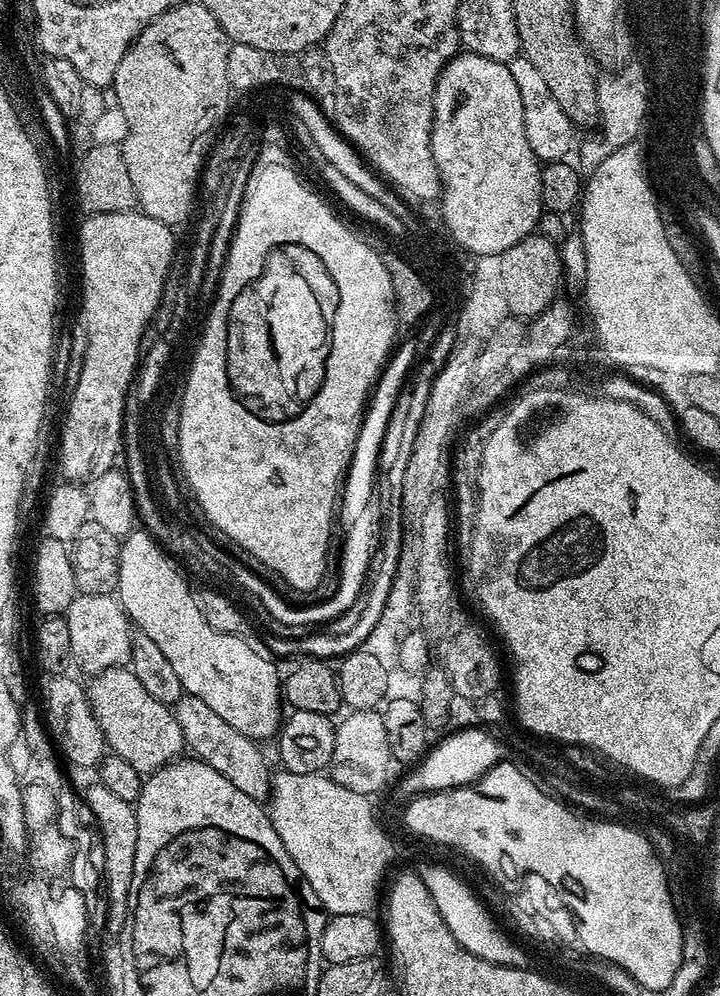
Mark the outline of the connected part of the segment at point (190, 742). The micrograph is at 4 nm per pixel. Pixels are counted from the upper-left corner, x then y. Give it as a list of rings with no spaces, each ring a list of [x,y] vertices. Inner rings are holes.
[[[184,694],[174,705],[174,711],[178,724],[184,735],[184,743],[187,751],[195,759],[202,761],[206,766],[214,766],[222,778],[227,778],[242,790],[250,798],[264,802],[269,799],[272,790],[273,773],[268,772],[268,760],[257,741],[251,740],[246,734],[234,730],[226,718],[214,714],[206,702],[198,698]]]

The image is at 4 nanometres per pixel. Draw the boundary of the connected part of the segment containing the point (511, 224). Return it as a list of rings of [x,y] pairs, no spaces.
[[[464,50],[452,60],[449,60],[448,65],[440,71],[440,77],[434,90],[432,156],[436,160],[436,169],[440,175],[440,183],[442,185],[442,195],[446,200],[444,212],[451,218],[452,232],[458,233],[460,241],[468,243],[468,248],[494,250],[498,254],[503,254],[506,250],[510,250],[512,244],[522,242],[537,231],[542,211],[540,203],[540,169],[542,164],[541,161],[536,159],[534,150],[530,150],[530,142],[526,142],[526,122],[522,118],[522,98],[518,95],[518,85],[514,83],[514,74],[510,74],[505,61],[482,58],[478,54]]]

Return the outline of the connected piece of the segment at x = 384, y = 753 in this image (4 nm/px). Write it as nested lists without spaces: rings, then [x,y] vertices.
[[[376,710],[351,711],[336,727],[334,754],[328,767],[332,780],[363,796],[374,796],[386,784],[393,767],[392,751],[389,746],[389,735],[383,715]]]

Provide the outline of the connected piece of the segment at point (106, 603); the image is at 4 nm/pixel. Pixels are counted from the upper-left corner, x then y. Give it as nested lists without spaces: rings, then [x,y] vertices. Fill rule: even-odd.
[[[77,594],[70,602],[66,619],[70,628],[70,650],[77,669],[95,674],[129,663],[134,628],[115,595]]]

